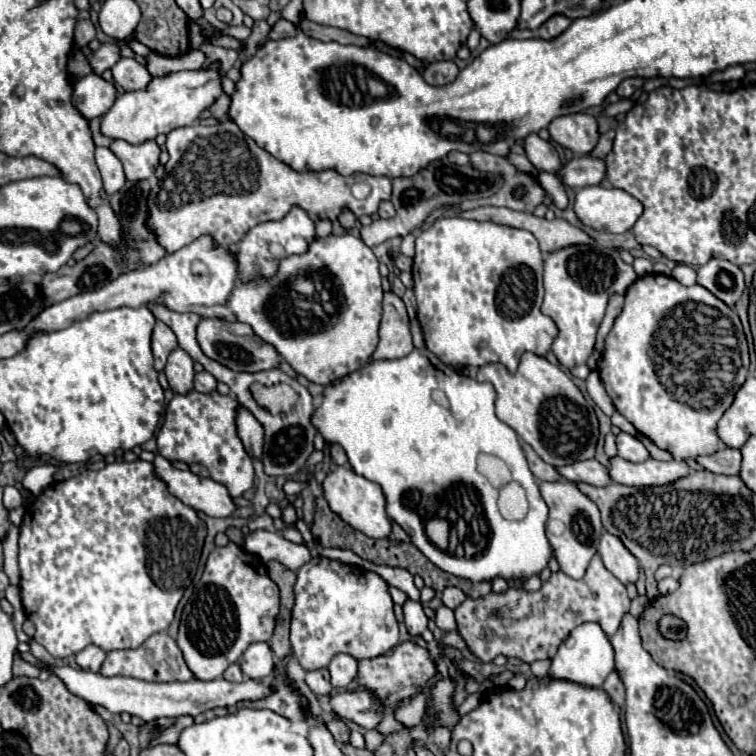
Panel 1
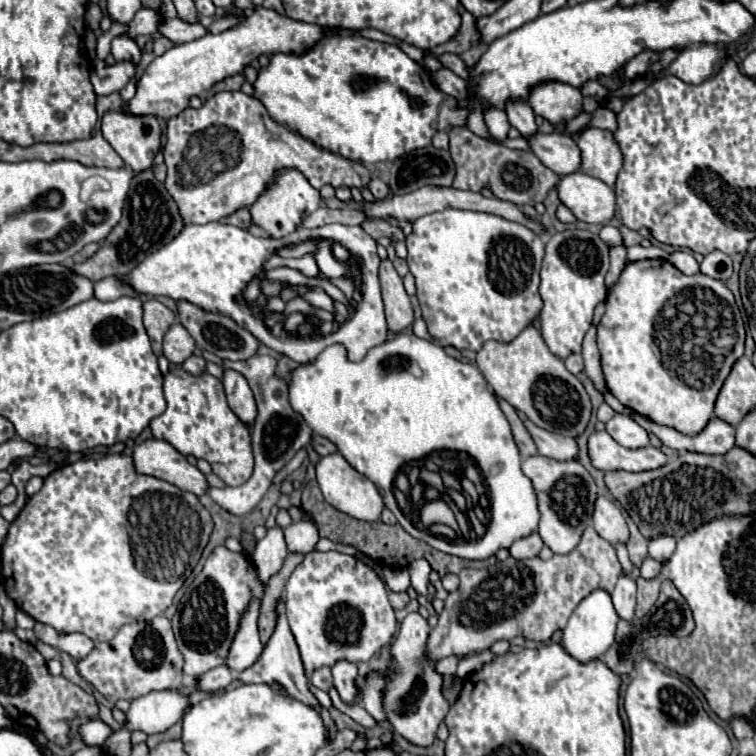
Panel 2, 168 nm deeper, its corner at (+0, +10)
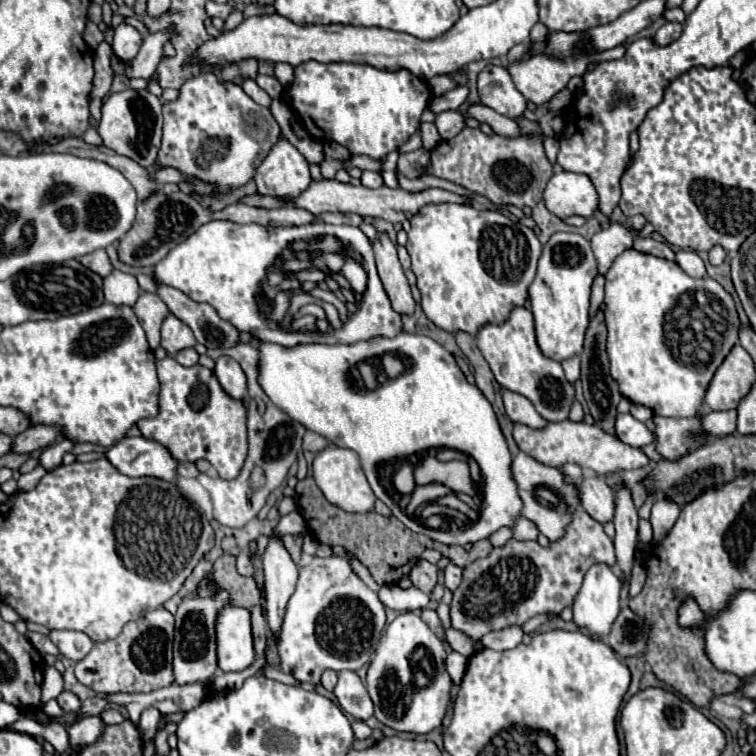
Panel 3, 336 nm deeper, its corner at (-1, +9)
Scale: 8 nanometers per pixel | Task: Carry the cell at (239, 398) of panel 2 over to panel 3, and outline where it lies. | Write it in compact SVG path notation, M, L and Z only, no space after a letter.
M223 356L215 362L215 376L221 384L221 388L235 400L243 400L245 394L247 394L247 378L241 370L241 366L229 358L229 356Z

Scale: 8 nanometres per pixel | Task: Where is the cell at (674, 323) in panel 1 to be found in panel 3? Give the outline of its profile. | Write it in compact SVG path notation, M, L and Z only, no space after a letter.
M633 248L625 250L621 256L615 258L615 262L609 268L605 280L607 280L607 284L605 284L603 312L605 312L605 324L607 324L607 356L609 356L611 376L615 378L619 392L625 398L629 398L633 404L641 404L641 406L651 408L653 414L663 414L665 418L695 418L695 414L699 414L699 406L703 406L703 398L705 398L705 392L707 392L711 378L715 376L715 370L723 364L723 358L727 358L727 354L731 352L731 346L739 344L741 322L739 322L731 294L713 278L691 278L675 262L665 260L665 258L657 258L657 256L651 256L651 254L641 254Z

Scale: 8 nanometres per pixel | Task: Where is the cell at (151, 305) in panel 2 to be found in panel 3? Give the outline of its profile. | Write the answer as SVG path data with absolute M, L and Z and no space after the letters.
M143 292L137 300L137 304L133 306L145 334L149 340L149 346L155 350L159 346L159 332L161 332L161 324L165 322L165 318L171 314L167 304L157 296L157 294L147 294Z

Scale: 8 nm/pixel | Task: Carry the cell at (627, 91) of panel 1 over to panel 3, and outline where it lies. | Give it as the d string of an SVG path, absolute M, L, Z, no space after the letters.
M667 22L667 24L663 24L663 26L657 30L657 34L653 36L653 42L655 42L657 46L669 46L671 42L675 42L675 40L681 36L681 32L683 32L683 24Z

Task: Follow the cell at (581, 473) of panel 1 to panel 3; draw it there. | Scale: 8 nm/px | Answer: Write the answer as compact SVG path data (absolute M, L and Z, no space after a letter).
M503 390L503 402L505 402L507 416L513 422L525 424L525 426L531 426L531 428L537 428L537 430L543 430L547 426L545 420L535 412L535 408L531 406L531 402L527 398L523 398L521 394Z

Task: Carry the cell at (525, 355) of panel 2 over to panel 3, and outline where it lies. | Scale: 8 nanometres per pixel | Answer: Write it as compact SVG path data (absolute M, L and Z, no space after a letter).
M515 308L509 320L501 326L485 324L477 334L477 346L501 388L523 394L547 422L569 420L569 410L575 402L575 386L565 378L561 364L543 356L539 350L535 340L533 314L527 308Z

